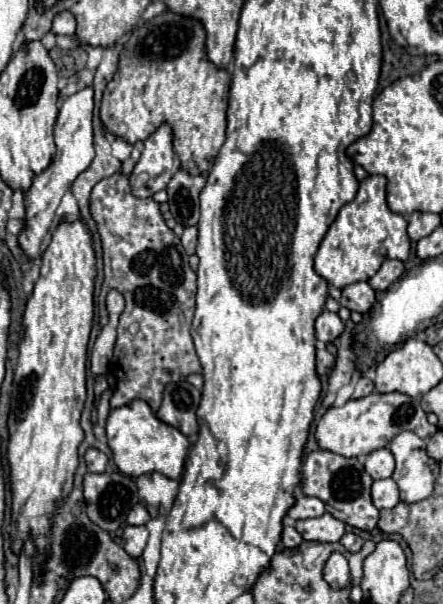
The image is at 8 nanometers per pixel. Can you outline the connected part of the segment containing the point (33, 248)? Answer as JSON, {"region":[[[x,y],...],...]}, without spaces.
{"region":[[[86,87],[74,95],[70,95],[62,105],[60,113],[54,125],[54,141],[56,141],[56,155],[52,163],[32,179],[32,187],[24,193],[24,209],[26,209],[26,221],[24,231],[18,233],[18,245],[24,251],[24,255],[32,261],[36,261],[42,255],[42,245],[50,233],[50,227],[54,223],[56,207],[60,205],[60,199],[66,191],[66,185],[72,183],[94,159],[94,143],[92,143],[92,87]]]}

